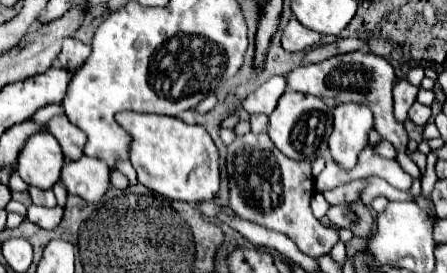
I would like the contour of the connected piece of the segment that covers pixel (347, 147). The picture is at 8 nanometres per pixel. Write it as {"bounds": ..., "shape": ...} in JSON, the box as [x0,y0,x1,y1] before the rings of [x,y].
{"bounds":[329,103,373,171],"shape":[[[341,103],[333,109],[335,129],[329,137],[331,159],[345,171],[351,171],[359,161],[363,147],[367,147],[367,135],[373,129],[371,109],[357,103]]]}

